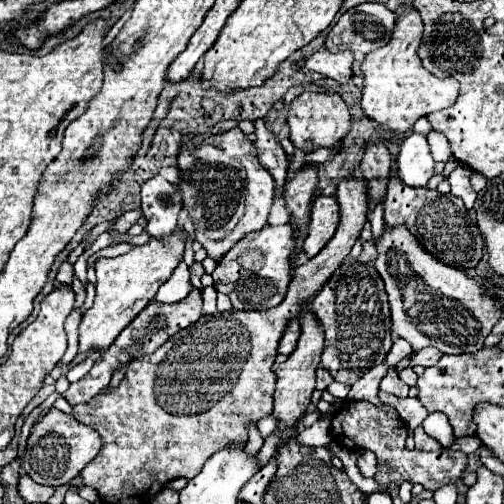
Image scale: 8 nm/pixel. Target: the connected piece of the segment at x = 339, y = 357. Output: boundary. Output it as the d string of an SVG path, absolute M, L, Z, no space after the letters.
M348 261L338 267L324 289L310 301L310 311L324 329L324 349L320 367L324 367L334 381L352 385L368 369L384 363L390 339L390 305L384 283L372 265Z

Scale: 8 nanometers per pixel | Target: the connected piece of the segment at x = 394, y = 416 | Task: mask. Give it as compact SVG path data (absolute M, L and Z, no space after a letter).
M350 401L340 407L340 411L332 417L332 437L336 437L344 447L348 449L366 449L372 451L378 457L378 467L388 467L396 471L396 479L378 479L380 473L376 473L376 481L380 485L380 493L390 493L392 483L402 485L404 481L410 481L414 485L422 485L428 491L436 491L442 485L456 483L466 473L466 453L462 451L436 451L436 453L424 453L418 449L408 451L406 449L406 431L408 425L400 419L394 407L390 405L372 405L368 401Z

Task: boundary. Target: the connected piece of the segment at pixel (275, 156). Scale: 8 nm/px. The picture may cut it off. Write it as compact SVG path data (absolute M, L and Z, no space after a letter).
M256 121L256 147L258 147L258 159L264 165L264 169L270 171L274 183L276 183L276 197L282 197L286 173L288 173L288 159L276 137L266 129L264 121Z

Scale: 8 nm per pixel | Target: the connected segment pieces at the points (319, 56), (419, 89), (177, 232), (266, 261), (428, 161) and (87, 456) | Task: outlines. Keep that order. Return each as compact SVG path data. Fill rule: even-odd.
M318 51L316 55L312 55L312 59L308 59L306 67L310 71L316 71L324 77L338 81L340 85L346 85L352 77L352 63L354 63L352 51L342 51L342 53Z
M410 7L406 15L398 15L396 31L392 33L388 47L368 53L360 67L364 73L360 107L368 119L380 123L386 131L392 133L406 133L420 117L454 105L458 97L460 87L456 79L436 79L434 75L430 75L430 71L422 67L420 57L416 55L422 39L422 27L424 25L420 13Z
M178 227L170 235L164 235L162 239L150 237L148 243L140 247L132 247L128 253L116 259L96 261L94 265L98 277L96 299L94 305L86 311L86 315L80 321L78 353L104 351L108 345L114 343L120 331L154 299L158 287L170 279L170 275L174 273L174 269L184 257L184 245L186 245L186 235L184 229Z
M280 225L280 227L262 227L260 231L246 235L244 239L240 239L240 243L236 247L232 247L232 251L228 251L228 255L224 255L224 259L220 259L216 271L212 273L214 277L214 289L218 293L226 293L232 301L234 309L270 309L282 303L282 299L286 297L286 289L288 283L292 279L292 253L296 249L296 231L294 227L288 225ZM250 249L250 265L242 265L242 253L248 255ZM254 253L260 253L262 259Z
M412 133L402 145L398 163L398 179L408 187L426 187L428 179L434 175L434 159L430 145L424 135Z
M50 409L32 429L22 465L26 473L40 485L50 485L50 487L68 485L72 483L74 477L78 477L84 465L88 465L94 459L100 447L102 447L100 435L92 427L78 423L72 415L66 415L58 409Z

